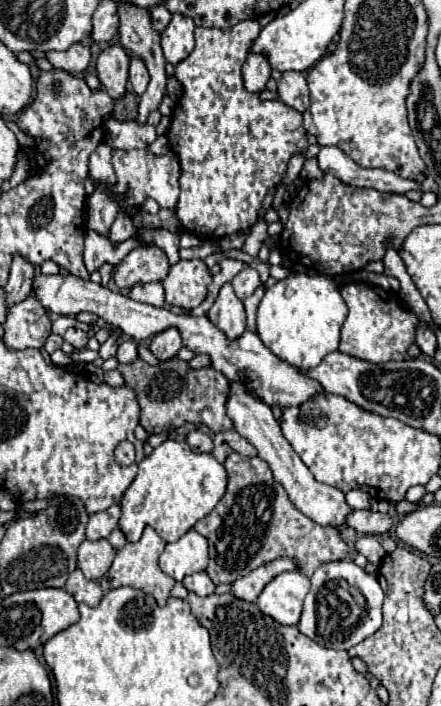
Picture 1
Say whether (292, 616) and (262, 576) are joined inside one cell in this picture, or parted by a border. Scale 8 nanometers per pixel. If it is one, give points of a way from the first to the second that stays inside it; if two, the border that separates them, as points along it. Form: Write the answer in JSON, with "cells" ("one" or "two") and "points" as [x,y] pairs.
{"cells":"two","points":[[256,604],[260,593],[262,593],[264,587],[274,577],[285,572],[298,570]]}

